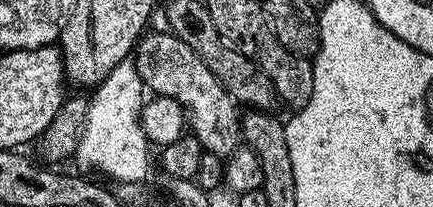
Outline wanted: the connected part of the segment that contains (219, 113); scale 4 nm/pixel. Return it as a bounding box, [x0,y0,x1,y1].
[133,32,242,160]

